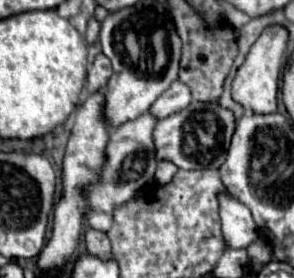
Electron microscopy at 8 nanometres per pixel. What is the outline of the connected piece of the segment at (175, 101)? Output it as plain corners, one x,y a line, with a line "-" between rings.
174,81
168,91
164,91
150,107
150,115
156,119
166,119
190,105
190,89
182,81

